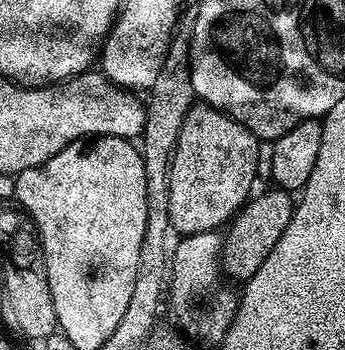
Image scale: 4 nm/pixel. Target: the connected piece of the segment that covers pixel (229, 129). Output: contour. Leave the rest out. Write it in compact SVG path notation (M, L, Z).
M195 102L188 117L184 117L184 125L176 141L176 153L172 157L170 166L168 213L172 215L172 225L179 236L225 228L246 206L255 190L254 183L256 184L258 179L256 157L259 142L257 135L253 135L247 127L240 125L240 121L236 121L232 116L216 110L215 107L209 107L207 103Z

